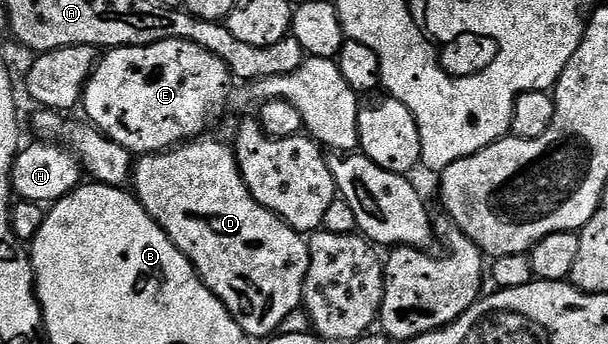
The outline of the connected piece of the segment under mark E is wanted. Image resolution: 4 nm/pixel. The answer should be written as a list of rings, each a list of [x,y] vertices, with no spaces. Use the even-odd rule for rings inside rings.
[[[168,39],[167,41],[152,43],[151,45],[122,45],[118,49],[111,49],[103,52],[101,56],[99,56],[98,63],[94,66],[94,73],[88,79],[86,89],[82,93],[80,105],[81,108],[86,108],[84,117],[89,124],[101,131],[105,137],[110,138],[110,140],[116,143],[120,143],[120,147],[129,149],[131,154],[149,155],[152,153],[164,153],[177,146],[201,138],[203,134],[205,134],[202,132],[204,132],[213,121],[221,119],[222,112],[226,109],[226,100],[230,97],[230,81],[232,82],[232,74],[229,67],[225,65],[219,57],[212,55],[210,51],[191,41]]]

